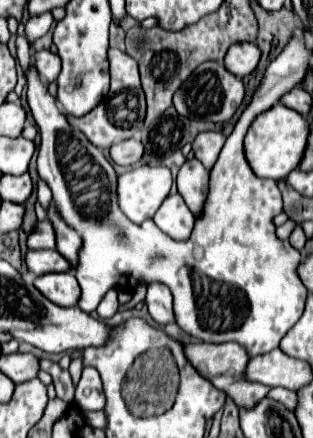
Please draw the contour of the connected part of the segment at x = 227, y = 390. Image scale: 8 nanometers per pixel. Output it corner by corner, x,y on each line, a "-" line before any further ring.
198,342
198,344
186,344
184,350
186,350
186,358
194,364
194,368
206,380
210,380
218,390
222,390
226,396
230,396
238,408
254,408
270,390
268,386
246,380
244,374
246,374
246,364
248,364
250,356
248,356
246,348
236,342
224,342
224,344

